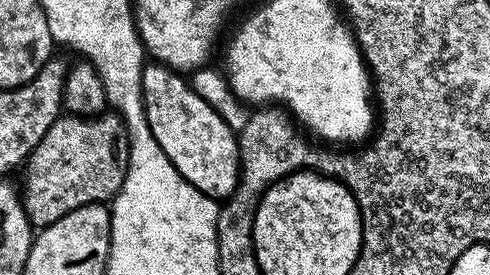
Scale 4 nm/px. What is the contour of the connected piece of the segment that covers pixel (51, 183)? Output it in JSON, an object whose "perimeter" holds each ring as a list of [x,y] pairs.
{"perimeter":[[[112,110],[87,118],[60,115],[50,126],[50,130],[46,130],[42,142],[34,146],[34,150],[23,165],[23,172],[24,181],[19,181],[18,184],[20,201],[24,203],[28,221],[36,230],[58,222],[58,218],[87,204],[104,204],[111,201],[122,186],[124,175],[128,173],[128,132],[124,128],[124,121]]]}

